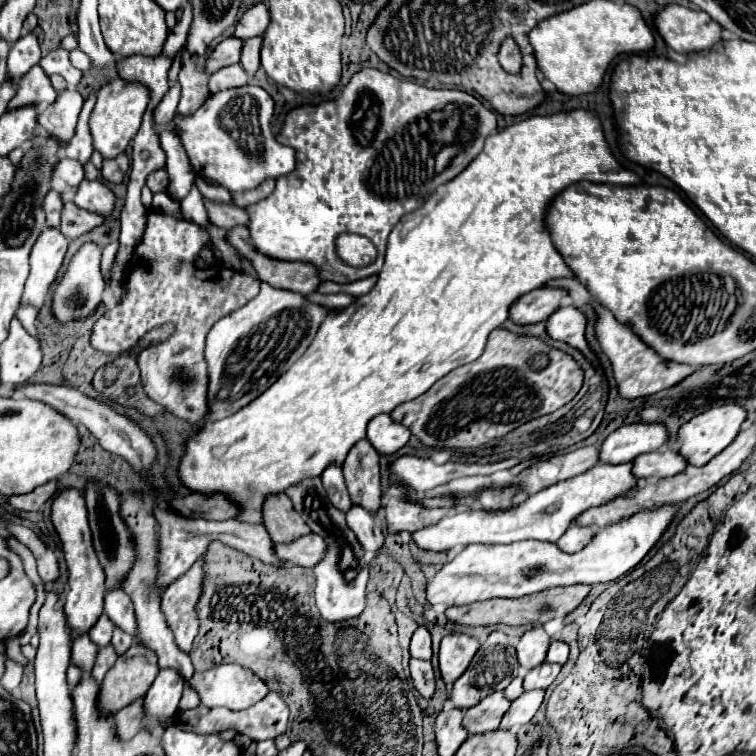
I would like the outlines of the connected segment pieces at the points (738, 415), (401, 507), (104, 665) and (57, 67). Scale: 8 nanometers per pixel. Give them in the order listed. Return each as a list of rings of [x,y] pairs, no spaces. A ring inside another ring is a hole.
[[[725,404],[725,406],[707,408],[705,412],[697,414],[695,418],[691,418],[687,424],[681,426],[679,438],[681,438],[683,442],[681,442],[679,452],[683,452],[683,456],[687,456],[687,462],[689,462],[689,464],[693,464],[693,466],[703,466],[703,464],[707,464],[713,456],[717,456],[719,452],[723,452],[723,450],[735,440],[735,436],[739,434],[739,428],[741,428],[743,422],[745,422],[745,408],[741,408],[739,404]]]
[[[391,496],[385,512],[387,512],[387,530],[391,534],[395,532],[415,532],[419,528],[437,524],[443,516],[447,516],[449,512],[453,512],[455,508],[437,508],[437,510],[427,510],[427,508],[419,508],[419,504],[407,504],[407,500],[403,500],[401,496]]]
[[[109,644],[107,648],[99,648],[97,662],[95,662],[95,668],[93,668],[93,672],[91,672],[91,678],[93,678],[95,682],[101,682],[103,676],[107,674],[107,670],[115,664],[115,660],[117,660],[117,656],[115,656],[111,644]]]
[[[59,48],[59,50],[51,52],[51,54],[47,54],[45,58],[41,58],[39,64],[43,64],[43,70],[47,72],[47,76],[61,74],[67,80],[69,86],[77,86],[79,80],[81,80],[81,76],[83,76],[81,70],[77,70],[77,68],[71,66],[71,62],[69,62],[69,50],[65,50],[65,48]]]

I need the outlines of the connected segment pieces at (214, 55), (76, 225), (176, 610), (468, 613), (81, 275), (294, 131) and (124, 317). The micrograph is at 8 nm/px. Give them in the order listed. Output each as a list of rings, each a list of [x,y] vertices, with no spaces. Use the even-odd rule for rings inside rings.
[[[233,36],[221,40],[215,46],[215,50],[211,52],[211,56],[205,60],[205,72],[207,74],[213,74],[219,68],[225,68],[229,64],[237,64],[239,62],[239,56],[241,56],[241,46],[243,46],[243,42],[241,40],[235,40]]]
[[[65,200],[65,208],[63,208],[63,216],[61,216],[61,226],[59,230],[63,232],[65,238],[73,240],[79,238],[81,234],[93,230],[95,226],[103,224],[103,216],[83,210],[79,206],[75,206],[71,200]]]
[[[197,560],[167,592],[161,596],[161,610],[167,626],[175,636],[175,644],[189,652],[193,638],[197,636],[199,618],[195,616],[195,604],[199,600],[201,584],[203,584],[203,560]]]
[[[575,584],[567,588],[547,588],[543,592],[523,596],[523,598],[499,598],[499,600],[487,600],[479,604],[469,604],[463,608],[449,608],[447,610],[447,620],[455,624],[465,624],[465,626],[491,626],[491,624],[505,624],[505,626],[523,626],[523,624],[545,624],[551,618],[563,618],[569,612],[573,612],[589,594],[591,586],[587,584]]]
[[[85,242],[71,258],[63,278],[55,286],[53,302],[51,302],[51,312],[61,324],[69,322],[79,322],[89,316],[93,316],[101,304],[103,290],[107,288],[107,280],[101,274],[101,268],[97,268],[97,244]]]
[[[363,68],[359,72],[355,72],[349,80],[349,84],[343,88],[343,92],[335,98],[329,98],[317,106],[311,106],[311,104],[305,104],[305,106],[297,106],[293,108],[287,116],[285,116],[285,122],[283,122],[283,128],[281,132],[275,136],[275,140],[279,144],[285,144],[285,146],[291,146],[295,150],[295,170],[289,172],[287,176],[279,176],[277,178],[277,186],[275,190],[271,192],[271,196],[267,196],[265,200],[259,200],[257,204],[251,204],[251,206],[245,206],[247,214],[249,214],[249,244],[263,256],[267,258],[273,258],[273,260],[287,260],[287,262],[309,262],[313,266],[317,266],[319,270],[319,278],[321,280],[331,280],[331,282],[337,282],[337,284],[349,284],[349,282],[355,282],[359,278],[367,278],[371,274],[377,274],[383,266],[383,258],[385,258],[385,244],[387,244],[387,236],[389,232],[393,230],[393,226],[401,220],[403,214],[407,212],[413,212],[417,208],[423,206],[423,202],[427,200],[427,196],[441,184],[453,180],[459,172],[465,170],[465,166],[471,164],[471,160],[481,152],[483,148],[483,142],[489,134],[493,134],[497,130],[497,118],[493,114],[493,110],[489,110],[483,102],[479,102],[473,94],[467,94],[463,90],[431,90],[427,86],[421,86],[421,84],[413,84],[413,82],[405,82],[405,80],[399,80],[399,78],[393,78],[391,74],[387,72],[381,72],[381,70],[375,70],[375,68]],[[343,232],[351,232],[351,234],[359,234],[359,236],[365,236],[369,238],[375,248],[377,248],[377,260],[365,268],[351,268],[347,266],[345,262],[341,262],[335,254],[335,236],[343,234]]]
[[[151,210],[147,214],[145,236],[133,252],[123,300],[97,320],[91,338],[93,348],[117,356],[131,350],[151,328],[173,322],[177,330],[171,340],[157,346],[153,344],[139,354],[141,382],[151,400],[195,426],[201,424],[207,412],[207,402],[203,402],[203,398],[207,398],[207,370],[203,360],[207,332],[217,320],[255,298],[261,284],[259,280],[225,266],[197,268],[195,258],[207,240],[209,234],[203,228]]]

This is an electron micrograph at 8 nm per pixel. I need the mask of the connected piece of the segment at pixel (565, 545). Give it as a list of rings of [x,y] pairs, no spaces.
[[[573,524],[557,542],[555,546],[563,552],[577,552],[579,548],[583,548],[583,544],[587,544],[587,540],[591,540],[591,534],[595,534],[589,528],[581,528],[577,524]]]

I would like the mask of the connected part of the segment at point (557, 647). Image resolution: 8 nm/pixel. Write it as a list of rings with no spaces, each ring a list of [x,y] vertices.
[[[551,642],[549,644],[549,650],[547,650],[547,658],[545,658],[545,662],[555,662],[555,664],[559,664],[559,666],[563,666],[565,662],[567,662],[567,658],[569,658],[569,646],[565,644],[565,642]]]

